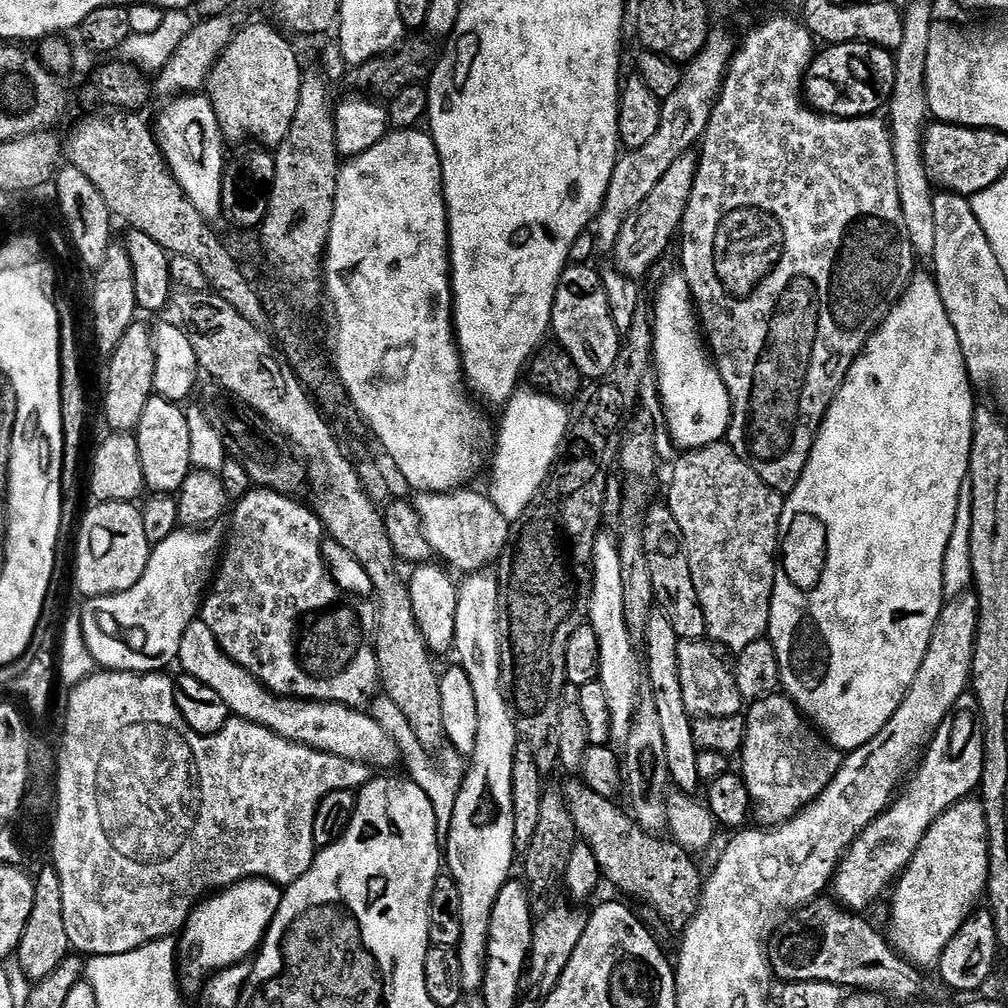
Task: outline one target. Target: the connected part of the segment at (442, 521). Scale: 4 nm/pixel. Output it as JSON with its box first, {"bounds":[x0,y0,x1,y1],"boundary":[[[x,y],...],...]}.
{"bounds":[414,490,510,574],"boundary":[[[468,490],[422,492],[415,497],[414,507],[433,553],[441,556],[445,565],[453,564],[461,574],[471,574],[487,569],[503,553],[508,544],[510,522],[494,506],[491,495],[464,491]]]}

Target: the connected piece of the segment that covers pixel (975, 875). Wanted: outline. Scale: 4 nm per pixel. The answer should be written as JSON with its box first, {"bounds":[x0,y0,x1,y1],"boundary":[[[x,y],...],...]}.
{"bounds":[886,799,988,969],"boundary":[[[979,799],[958,800],[935,820],[917,846],[916,853],[907,861],[892,896],[892,925],[886,936],[893,948],[917,969],[927,964],[939,965],[940,955],[954,938],[965,921],[973,915],[972,903],[985,895],[988,887],[988,836],[984,806]]]}

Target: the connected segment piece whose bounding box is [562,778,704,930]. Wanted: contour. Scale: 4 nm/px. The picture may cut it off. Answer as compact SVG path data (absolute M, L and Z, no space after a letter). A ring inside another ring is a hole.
M572 778L569 780L572 781L562 788L565 804L567 804L571 818L573 818L579 837L594 852L601 875L607 881L609 879L622 891L628 892L630 895L655 906L657 912L677 930L684 929L698 910L704 885L704 876L703 874L701 876L691 853L686 852L675 841L666 840L666 842L662 842L663 839L643 831L631 815L626 812L625 815L614 804L616 802L611 797L594 793L594 790L590 790L579 779Z

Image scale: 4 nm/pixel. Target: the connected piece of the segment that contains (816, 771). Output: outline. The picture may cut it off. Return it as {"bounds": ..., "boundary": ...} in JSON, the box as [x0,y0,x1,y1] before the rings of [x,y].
{"bounds":[742,694,842,826],"boundary":[[[773,694],[755,701],[747,709],[746,723],[748,729],[744,735],[742,749],[742,757],[744,756],[742,777],[745,786],[748,787],[751,801],[755,804],[755,819],[760,819],[759,823],[764,826],[785,824],[819,799],[823,791],[839,777],[836,775],[840,772],[842,753],[809,723],[804,713],[796,707],[796,703],[784,694]]]}

